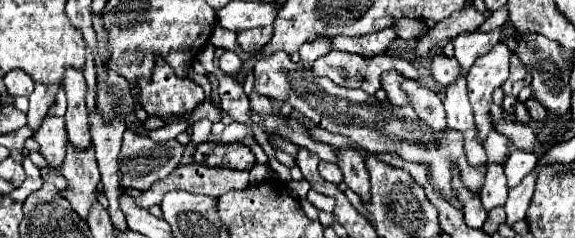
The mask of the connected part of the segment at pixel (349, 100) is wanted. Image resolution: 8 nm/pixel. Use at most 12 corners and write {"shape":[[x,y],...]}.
{"shape":[[287,53],[257,57],[255,91],[371,153],[431,167],[461,209],[451,175],[479,193],[463,135],[317,77]]}

